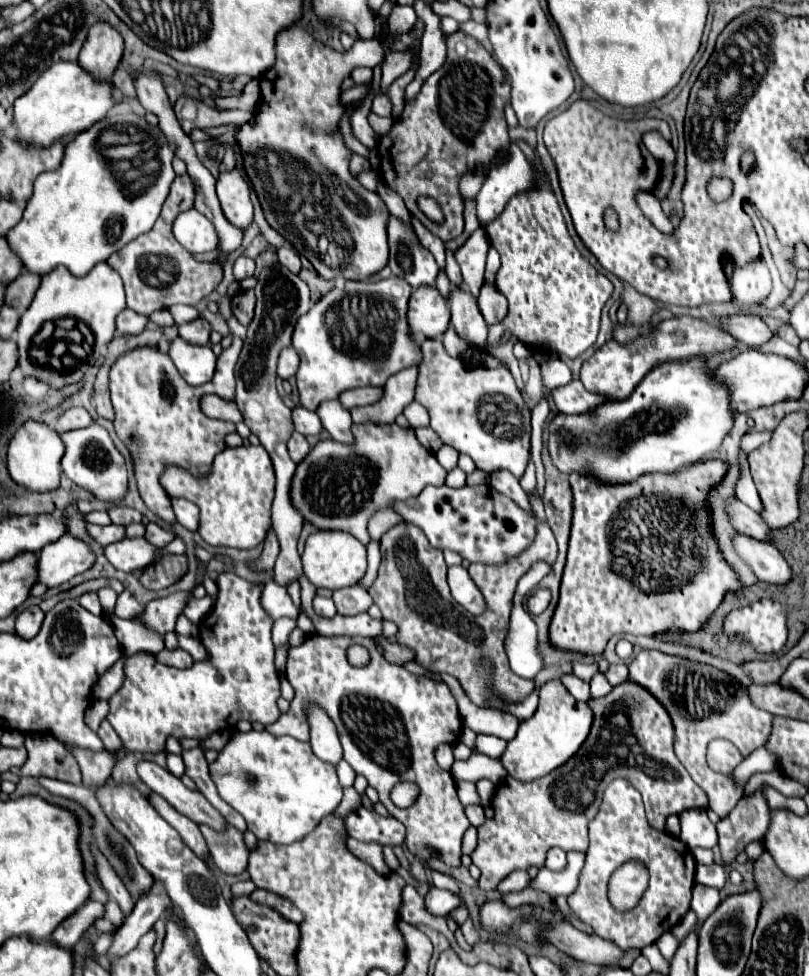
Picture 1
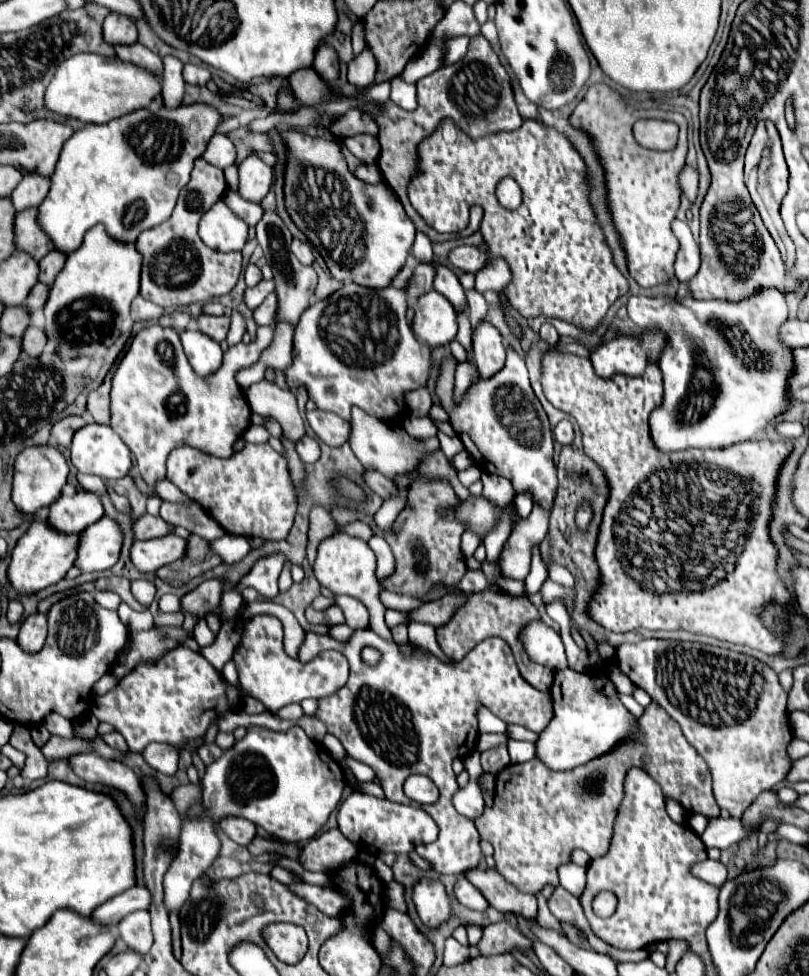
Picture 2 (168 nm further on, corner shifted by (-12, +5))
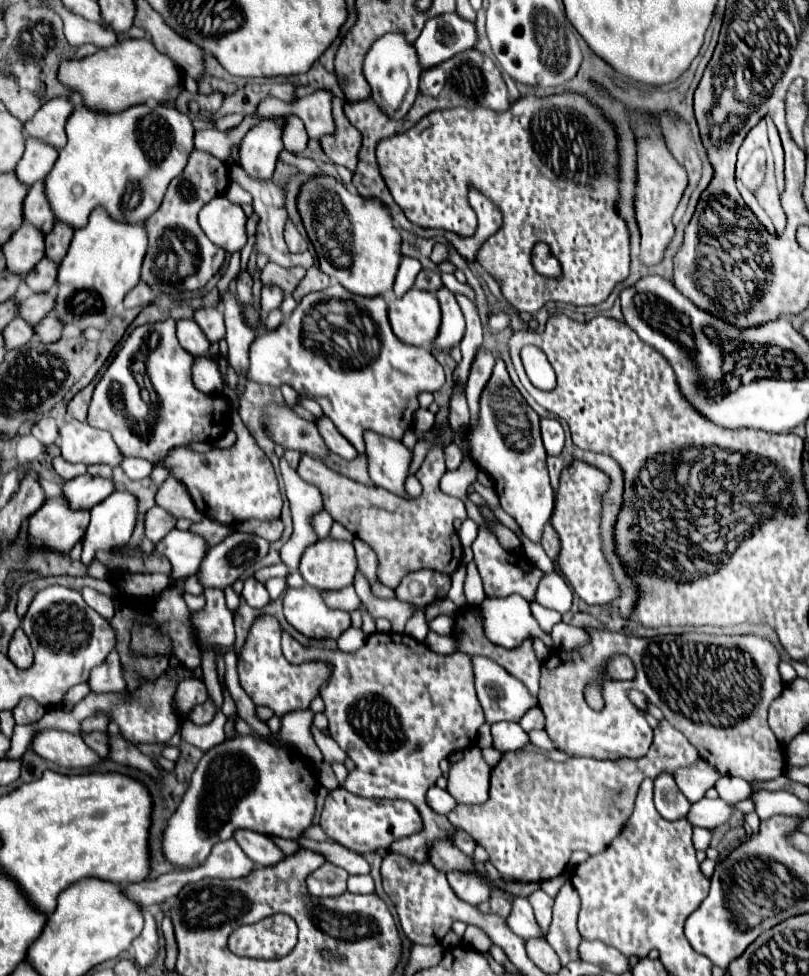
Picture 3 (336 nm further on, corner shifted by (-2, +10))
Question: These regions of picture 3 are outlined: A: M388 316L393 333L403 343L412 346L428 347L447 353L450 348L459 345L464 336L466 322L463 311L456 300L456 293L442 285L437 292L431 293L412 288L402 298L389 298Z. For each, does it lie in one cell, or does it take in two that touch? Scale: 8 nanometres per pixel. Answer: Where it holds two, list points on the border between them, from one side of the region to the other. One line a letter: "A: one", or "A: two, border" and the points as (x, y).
A: two, border (434, 293), (439, 305), (441, 321), (438, 333), (432, 341), (432, 347)

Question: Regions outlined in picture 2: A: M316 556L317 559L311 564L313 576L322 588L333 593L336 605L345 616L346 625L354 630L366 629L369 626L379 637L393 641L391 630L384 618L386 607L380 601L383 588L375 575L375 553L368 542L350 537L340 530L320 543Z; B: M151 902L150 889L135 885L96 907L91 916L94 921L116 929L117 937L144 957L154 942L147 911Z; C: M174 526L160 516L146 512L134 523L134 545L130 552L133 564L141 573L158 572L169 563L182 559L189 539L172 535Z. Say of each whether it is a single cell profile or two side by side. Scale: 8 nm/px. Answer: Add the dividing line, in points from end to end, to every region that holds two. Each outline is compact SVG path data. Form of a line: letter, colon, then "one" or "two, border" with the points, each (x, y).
A: two, border (335, 597), (344, 594), (356, 598), (368, 611), (368, 625)
B: two, border (146, 910), (139, 909), (129, 912), (115, 926), (116, 928)
C: two, border (170, 534), (146, 540), (136, 540)

